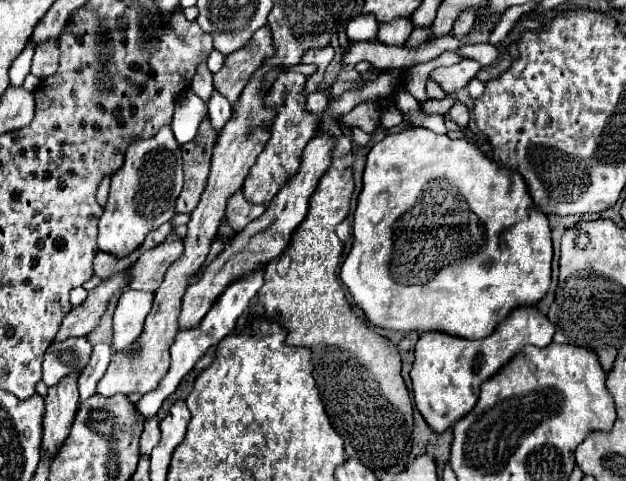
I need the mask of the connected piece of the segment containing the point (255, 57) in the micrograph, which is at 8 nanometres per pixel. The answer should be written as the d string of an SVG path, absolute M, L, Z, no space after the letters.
M265 25L251 37L251 41L243 49L239 49L227 57L221 71L213 75L215 89L219 89L231 101L231 105L235 105L241 91L249 83L251 75L257 69L261 69L263 63L273 53L275 53L275 47L273 47L271 29Z

